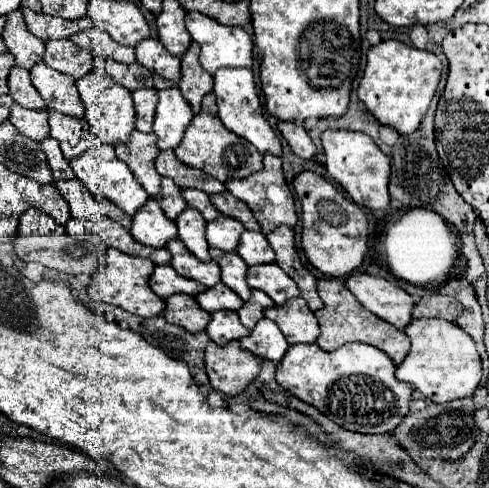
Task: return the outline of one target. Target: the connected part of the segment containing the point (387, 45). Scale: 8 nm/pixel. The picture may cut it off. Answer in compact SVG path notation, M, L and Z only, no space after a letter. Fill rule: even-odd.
M383 40L367 52L367 68L357 94L381 126L391 126L399 134L411 134L425 118L439 78L441 60L435 54L407 46L399 40Z

